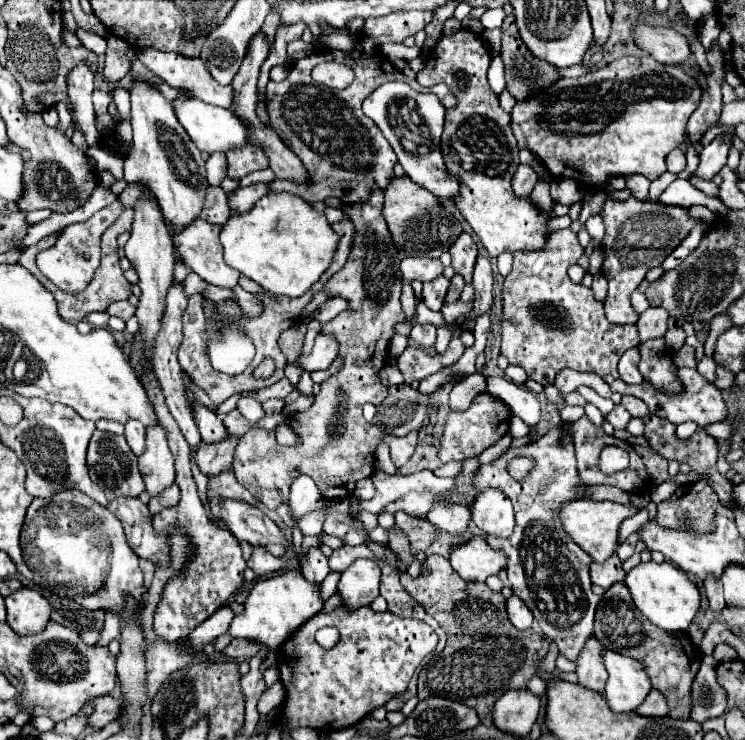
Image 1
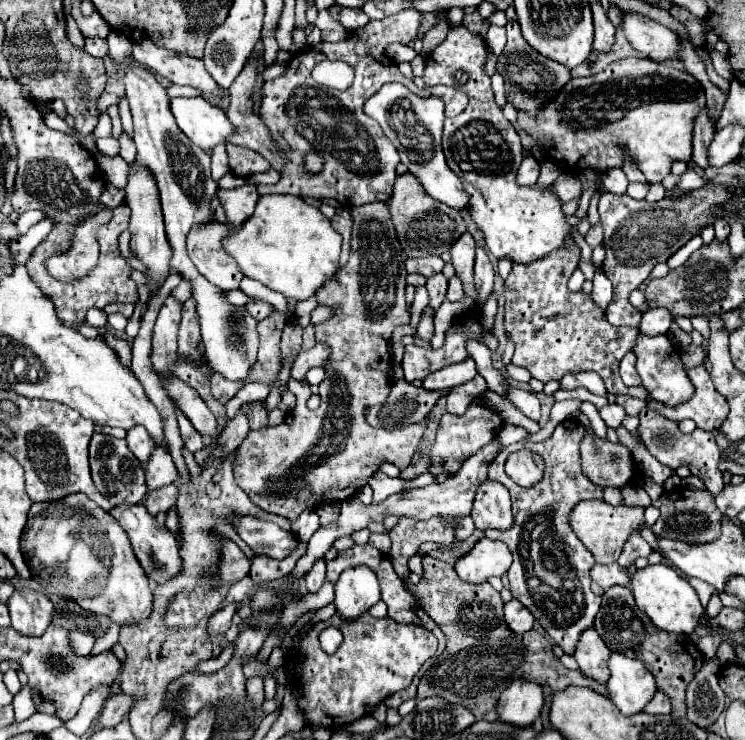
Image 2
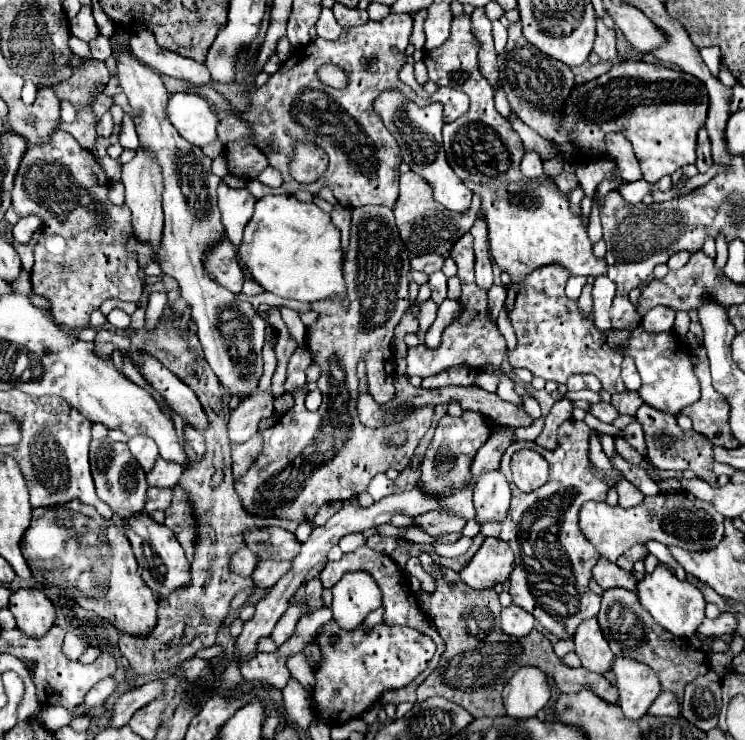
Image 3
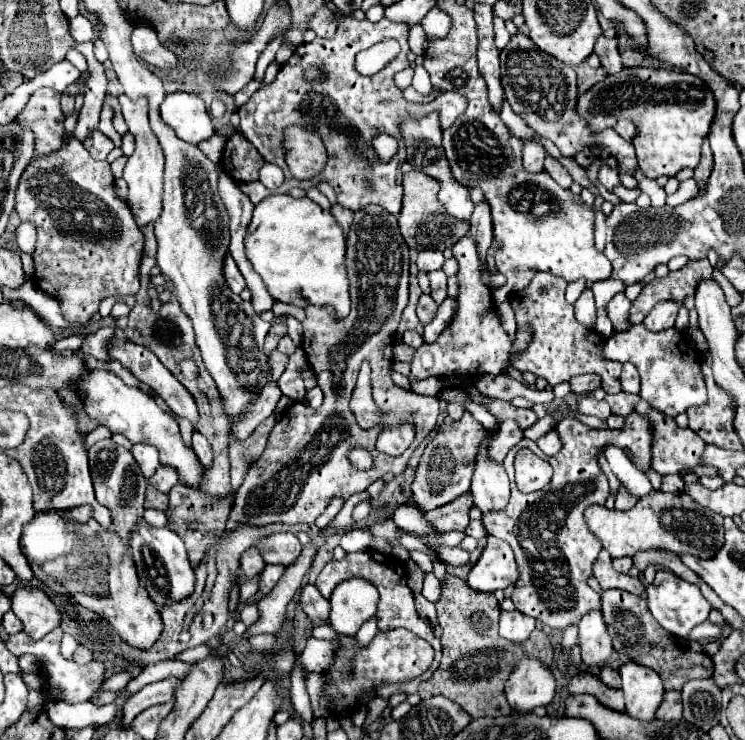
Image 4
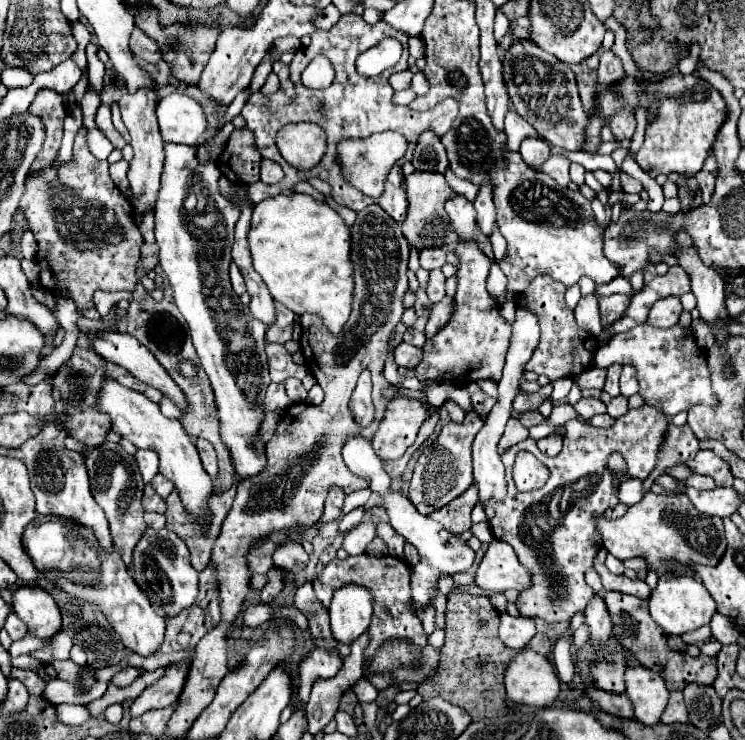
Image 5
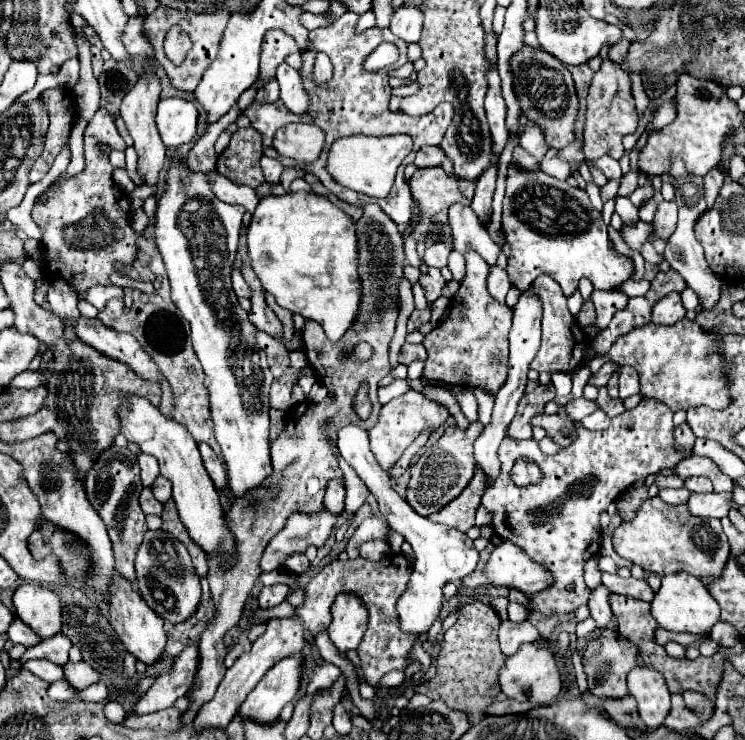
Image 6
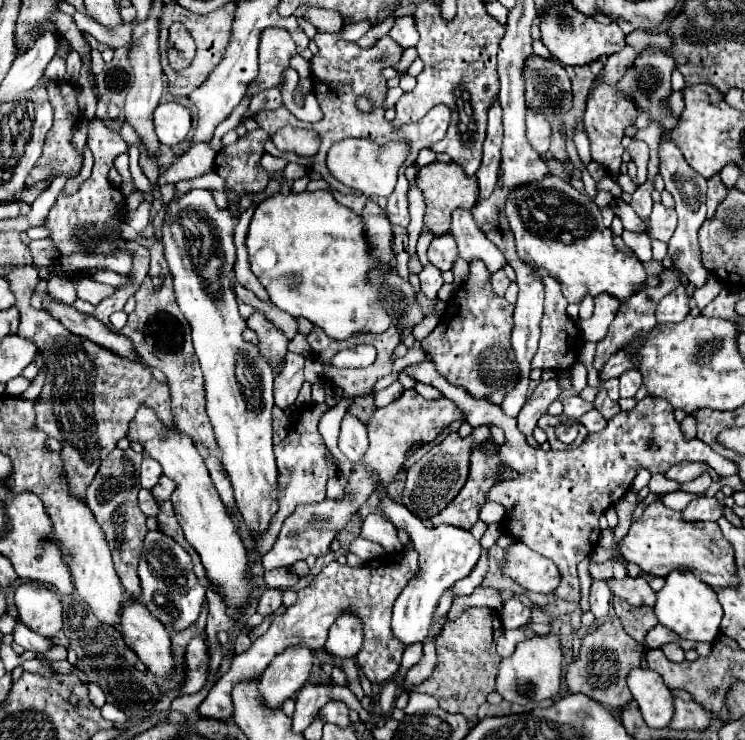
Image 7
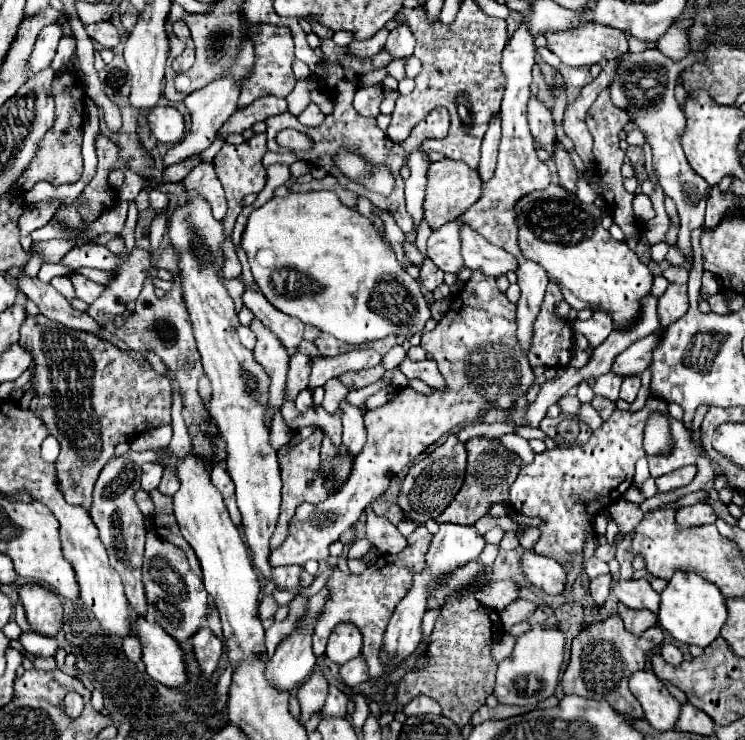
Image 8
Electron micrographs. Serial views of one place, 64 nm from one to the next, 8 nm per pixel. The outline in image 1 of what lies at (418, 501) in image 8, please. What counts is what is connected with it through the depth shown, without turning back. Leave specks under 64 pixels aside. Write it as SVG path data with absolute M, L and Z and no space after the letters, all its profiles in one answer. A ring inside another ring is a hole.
M488 392L478 394L472 400L468 410L450 412L448 414L444 436L442 436L442 444L440 444L440 454L438 454L440 460L446 464L450 460L466 460L468 456L482 454L486 448L494 446L508 432L510 418L512 418L512 412L502 400L490 396Z

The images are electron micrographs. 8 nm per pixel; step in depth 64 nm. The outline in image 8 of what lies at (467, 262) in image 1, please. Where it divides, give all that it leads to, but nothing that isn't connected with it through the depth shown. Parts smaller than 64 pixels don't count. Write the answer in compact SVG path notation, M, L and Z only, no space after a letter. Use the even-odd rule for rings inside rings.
M472 272L470 280L464 284L464 288L452 298L450 310L442 316L438 326L432 332L422 334L420 344L438 364L440 374L444 376L448 389L445 392L435 390L431 396L425 396L416 392L411 387L400 389L392 400L376 410L368 410L364 414L368 440L362 452L354 458L352 472L348 482L338 494L330 494L320 504L300 504L294 518L288 524L288 536L276 550L270 552L270 566L290 566L298 564L304 566L308 560L324 562L328 558L328 546L340 538L344 530L348 530L358 516L366 510L366 506L376 500L380 494L386 492L390 480L404 470L420 452L424 452L430 444L434 444L442 434L450 432L458 424L472 424L478 420L478 416L488 408L504 408L508 410L516 396L526 394L530 384L534 382L532 368L526 360L526 356L520 352L516 342L516 306L506 300L506 296L496 288L496 280L484 276L482 272Z

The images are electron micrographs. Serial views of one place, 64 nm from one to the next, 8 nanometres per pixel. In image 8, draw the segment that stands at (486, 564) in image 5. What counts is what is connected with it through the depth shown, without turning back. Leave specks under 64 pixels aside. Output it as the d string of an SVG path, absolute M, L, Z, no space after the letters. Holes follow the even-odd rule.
M526 550L520 556L520 572L528 586L546 592L546 594L562 594L566 588L566 570L556 560L534 554Z

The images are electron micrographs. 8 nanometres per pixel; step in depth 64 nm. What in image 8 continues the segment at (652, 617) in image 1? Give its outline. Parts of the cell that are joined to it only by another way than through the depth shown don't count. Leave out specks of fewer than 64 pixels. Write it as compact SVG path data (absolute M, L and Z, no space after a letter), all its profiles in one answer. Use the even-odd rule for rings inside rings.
M676 572L668 586L660 592L660 610L658 622L664 630L668 630L676 640L684 644L698 644L706 648L716 640L724 622L726 622L726 604L722 592L708 580L692 574L692 572Z

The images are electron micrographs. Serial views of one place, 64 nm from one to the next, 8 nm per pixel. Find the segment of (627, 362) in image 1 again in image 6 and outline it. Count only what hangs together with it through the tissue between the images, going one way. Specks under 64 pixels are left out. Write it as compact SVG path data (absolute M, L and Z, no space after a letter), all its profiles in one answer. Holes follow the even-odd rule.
M622 366L620 368L620 398L628 398L632 394L638 394L638 372L632 366Z

